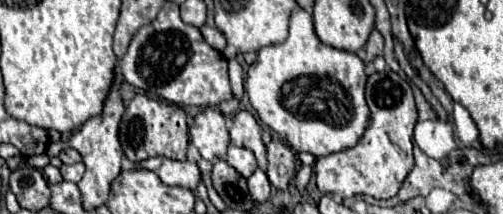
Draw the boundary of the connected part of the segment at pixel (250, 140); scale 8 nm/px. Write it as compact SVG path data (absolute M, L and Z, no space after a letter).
M239 111L233 117L233 125L231 125L231 143L237 147L245 147L251 149L257 157L257 165L265 171L267 169L267 159L265 159L265 145L261 141L261 127L257 123L257 119L253 117L253 113L249 111Z

